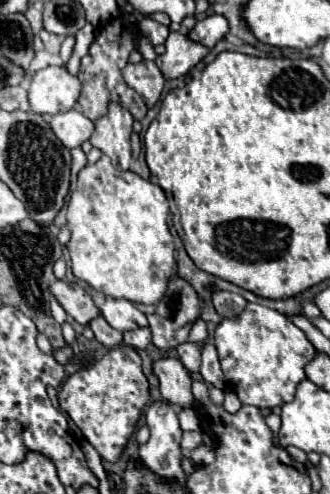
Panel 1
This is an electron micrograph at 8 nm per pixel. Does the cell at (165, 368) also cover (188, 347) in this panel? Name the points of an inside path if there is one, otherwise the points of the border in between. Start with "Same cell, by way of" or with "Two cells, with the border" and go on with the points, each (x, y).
Two cells, with the border (175, 355), (181, 361), (181, 364), (185, 366), (185, 370), (188, 370), (190, 372), (190, 375), (194, 377)

